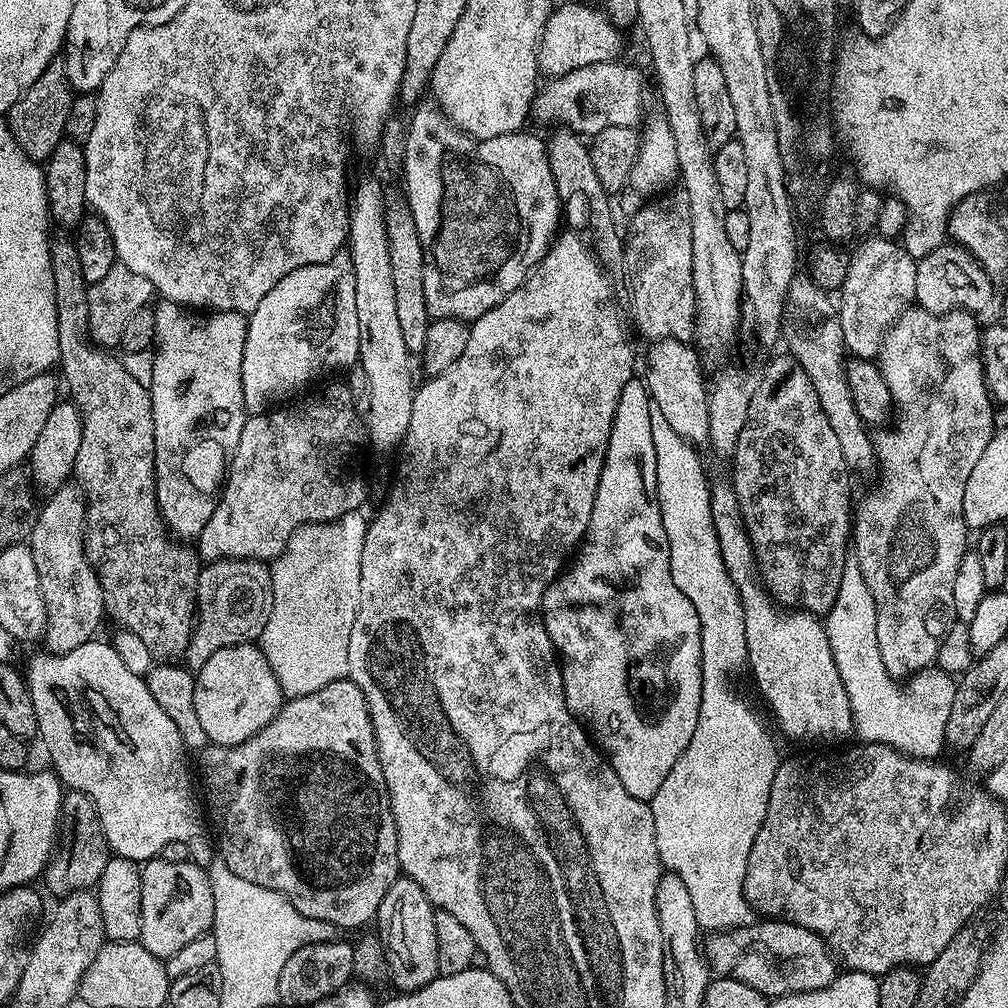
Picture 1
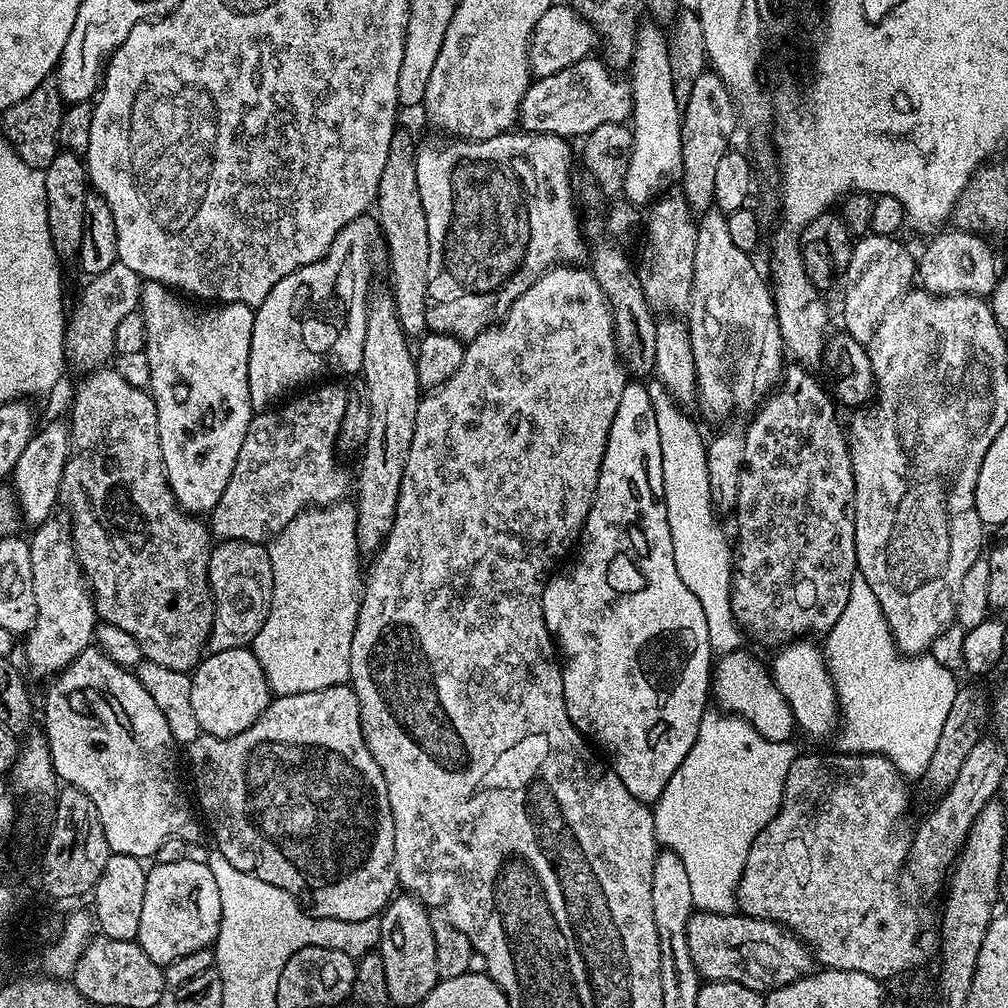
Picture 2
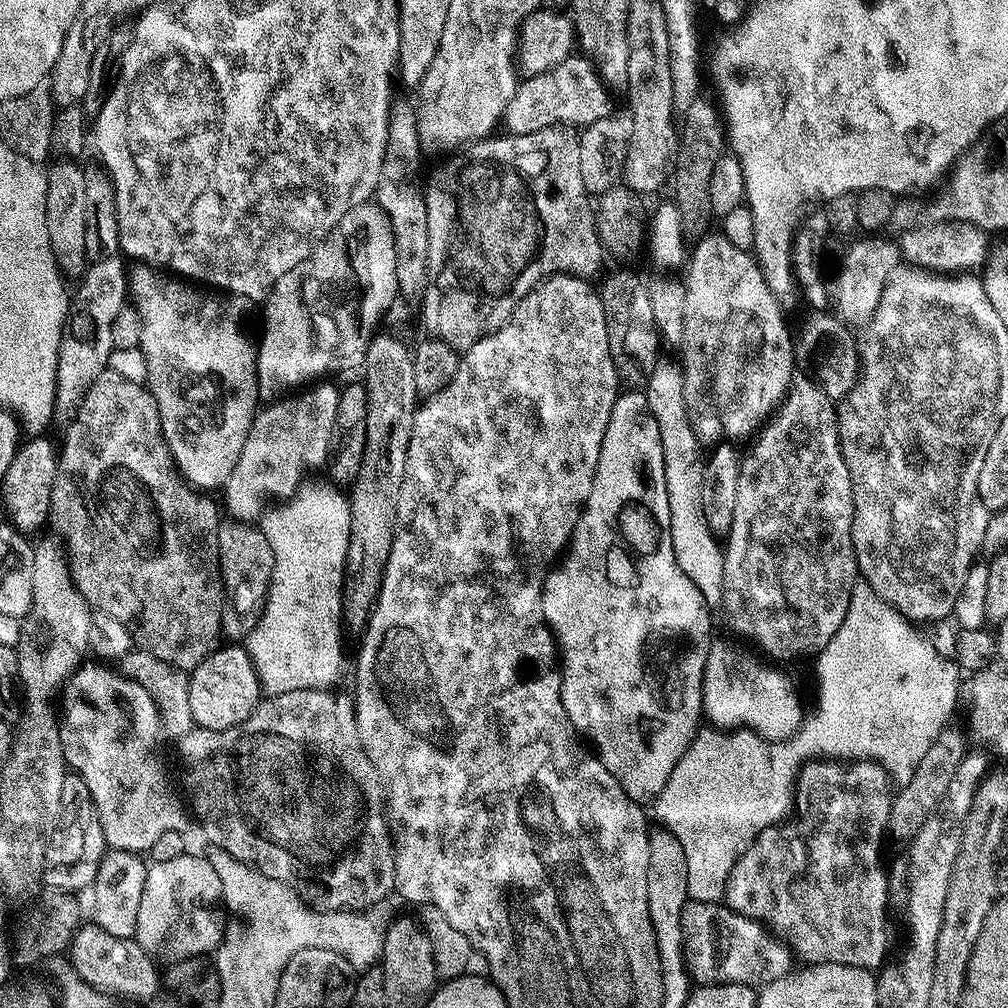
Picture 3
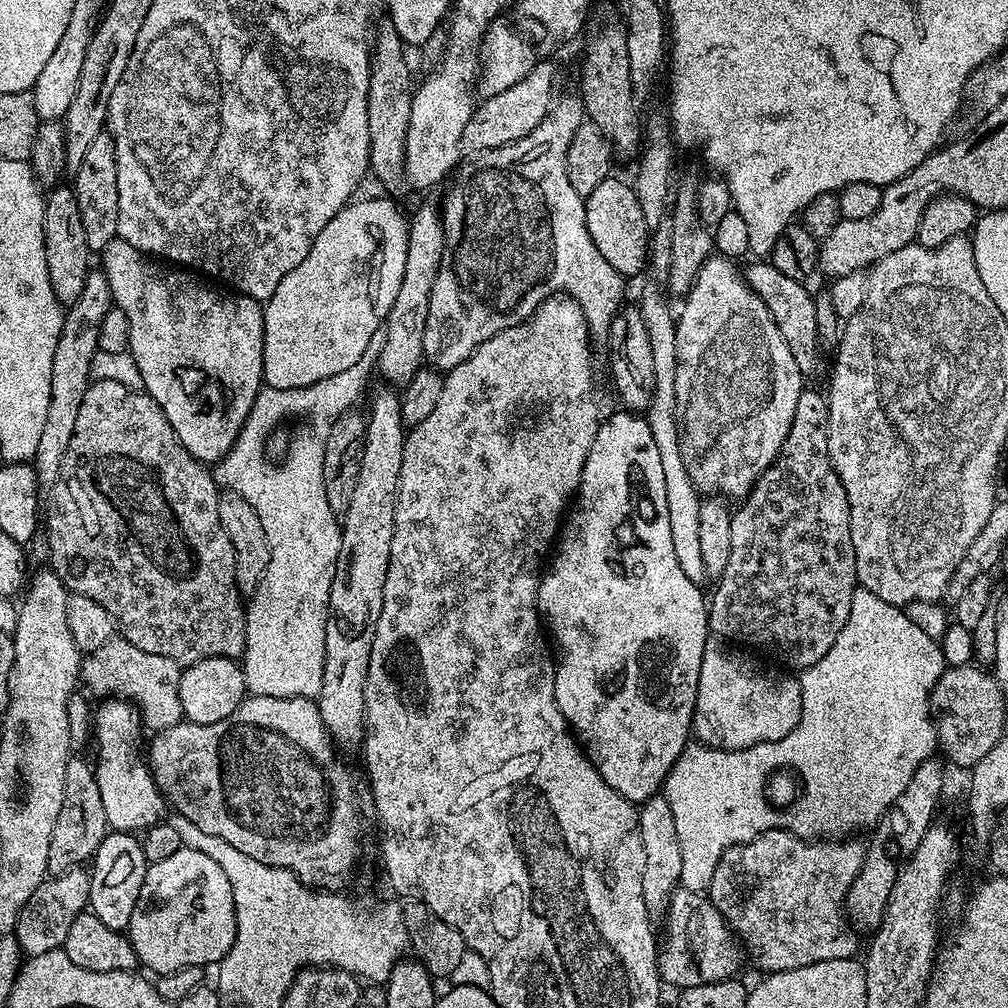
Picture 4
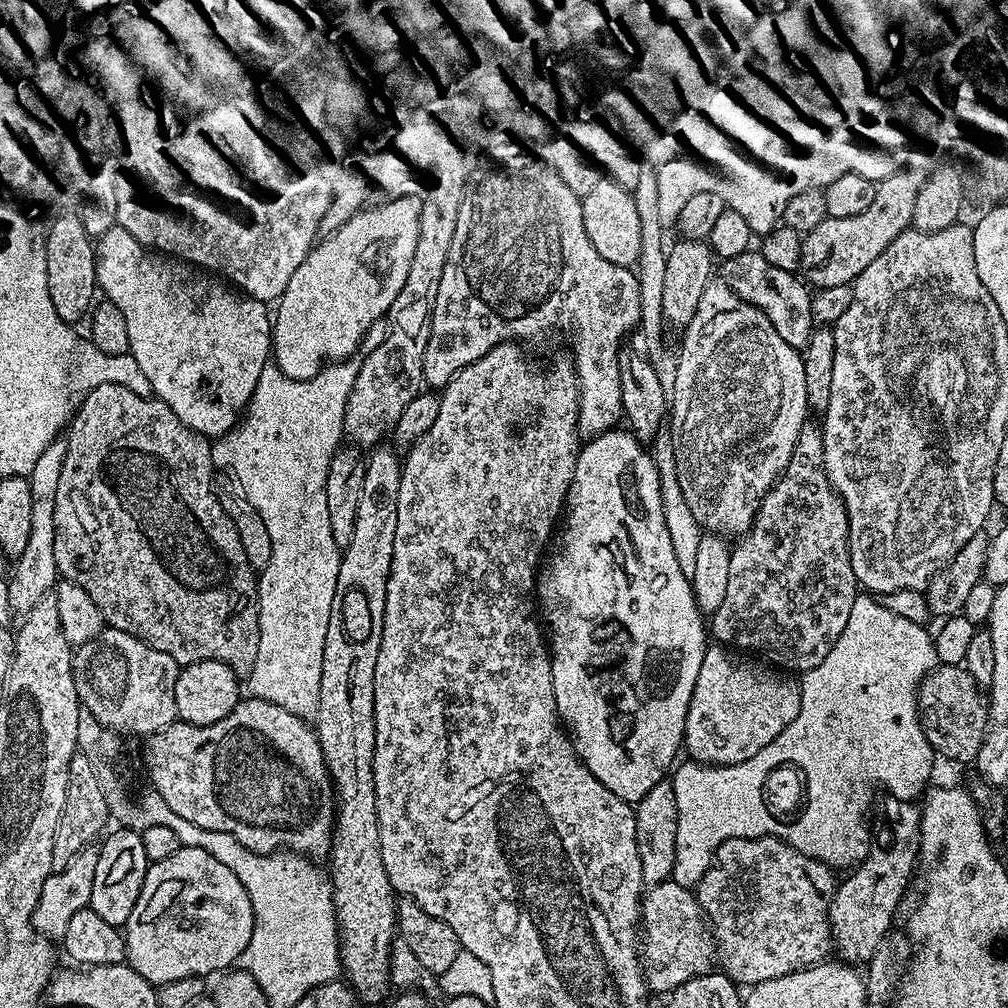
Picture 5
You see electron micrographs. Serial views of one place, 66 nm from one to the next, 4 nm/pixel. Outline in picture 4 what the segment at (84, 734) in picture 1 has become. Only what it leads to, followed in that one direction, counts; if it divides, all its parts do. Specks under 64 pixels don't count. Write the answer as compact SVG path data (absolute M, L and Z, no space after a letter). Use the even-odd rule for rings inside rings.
M108 698L97 707L95 705L94 771L98 794L102 794L102 806L106 809L108 827L117 832L143 833L153 824L161 823L165 815L166 801L160 794L160 787L154 782L152 769L146 763L142 744L140 748L140 732L142 717L135 704L123 698Z

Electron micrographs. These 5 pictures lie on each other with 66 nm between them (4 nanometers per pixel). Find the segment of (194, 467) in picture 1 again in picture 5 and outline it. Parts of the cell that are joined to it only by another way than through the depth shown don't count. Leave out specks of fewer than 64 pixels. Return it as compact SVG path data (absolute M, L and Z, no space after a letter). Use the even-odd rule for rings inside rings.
M119 226L106 230L106 234L102 234L95 241L94 247L96 250L96 283L99 291L110 302L114 302L114 306L118 306L118 310L122 310L122 314L126 318L126 331L130 333L128 351L134 358L134 362L138 362L138 370L142 370L142 374L146 374L146 378L152 387L152 396L166 402L166 406L170 406L170 410L174 410L174 414L178 414L178 418L186 427L194 430L202 437L219 438L232 431L242 413L247 409L248 402L252 399L252 394L256 389L258 378L270 360L272 316L270 315L269 305L265 301L241 294L235 287L221 282L215 275L209 274L199 267L139 244L134 237Z

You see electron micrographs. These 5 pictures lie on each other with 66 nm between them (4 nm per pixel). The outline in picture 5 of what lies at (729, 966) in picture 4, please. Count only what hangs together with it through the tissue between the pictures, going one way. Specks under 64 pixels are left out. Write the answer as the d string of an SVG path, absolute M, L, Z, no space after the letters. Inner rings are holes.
M671 878L651 885L640 901L640 919L642 967L653 993L670 994L682 982L713 971L714 937L693 889L678 886Z

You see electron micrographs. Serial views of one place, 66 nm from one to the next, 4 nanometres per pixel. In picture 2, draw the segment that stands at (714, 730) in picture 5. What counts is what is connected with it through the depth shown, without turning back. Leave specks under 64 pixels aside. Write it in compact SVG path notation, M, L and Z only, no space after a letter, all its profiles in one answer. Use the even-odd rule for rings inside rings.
M737 650L723 653L723 655L715 661L710 679L710 692L714 697L715 703L717 700L717 702L721 704L719 707L723 709L725 713L735 714L737 717L747 720L748 723L755 726L758 730L758 734L764 736L764 739L779 740L781 742L791 741L792 731L795 733L798 725L786 698L782 694L782 690L776 685L775 680L772 679L769 669L765 667L765 665L763 668L750 653L744 651L745 650Z

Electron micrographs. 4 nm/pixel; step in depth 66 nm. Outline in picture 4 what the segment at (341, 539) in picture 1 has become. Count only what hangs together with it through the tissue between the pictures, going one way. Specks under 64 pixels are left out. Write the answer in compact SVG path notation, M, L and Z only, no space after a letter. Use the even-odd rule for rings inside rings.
M387 331L376 332L374 338L370 338L370 346L366 346L366 354L362 354L362 358L358 358L358 362L354 362L350 370L342 370L342 374L334 374L305 388L278 390L267 386L261 387L234 446L224 455L224 459L219 461L218 468L228 472L228 480L232 483L229 485L244 496L246 502L250 502L250 506L254 506L262 522L262 530L266 530L266 542L270 542L270 566L266 566L262 582L256 587L256 591L251 593L244 621L244 686L253 696L316 698L322 690L322 674L326 662L326 626L330 615L330 586L336 573L342 529L337 513L332 512L330 502L326 502L326 486L322 478L324 439L328 437L330 425L342 413L359 405L356 403L360 400L360 391L367 386L368 375L377 367L387 337ZM295 416L305 416L308 425L293 438L292 445L284 456L284 465L281 468L272 468L267 454L264 453L264 439L275 430L276 424L282 423L283 420L292 420Z

